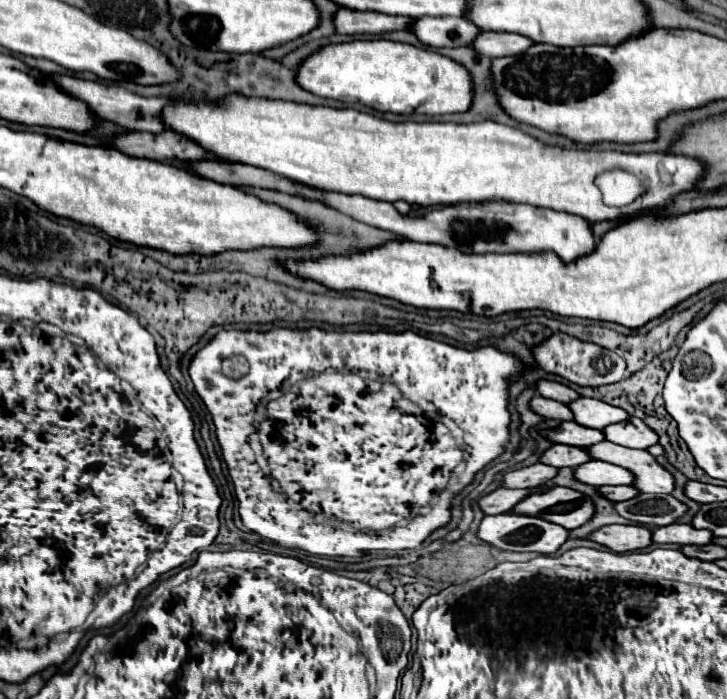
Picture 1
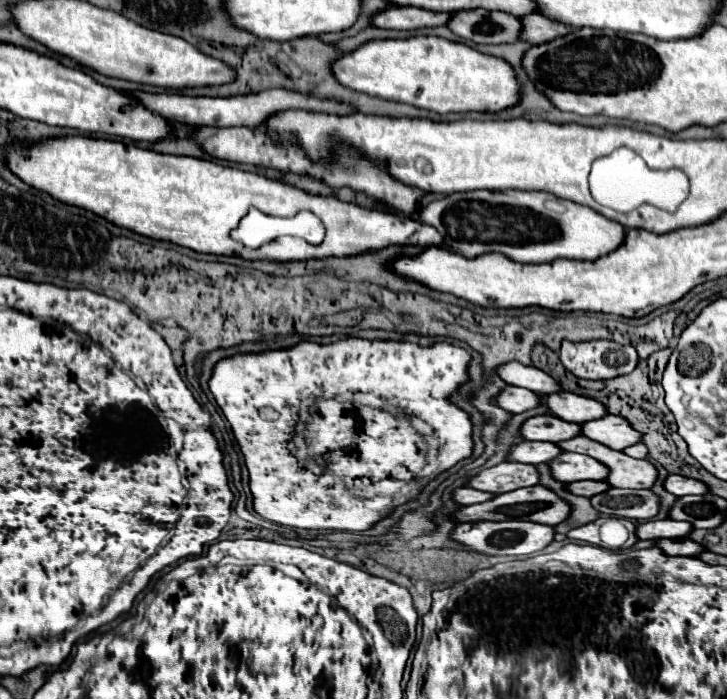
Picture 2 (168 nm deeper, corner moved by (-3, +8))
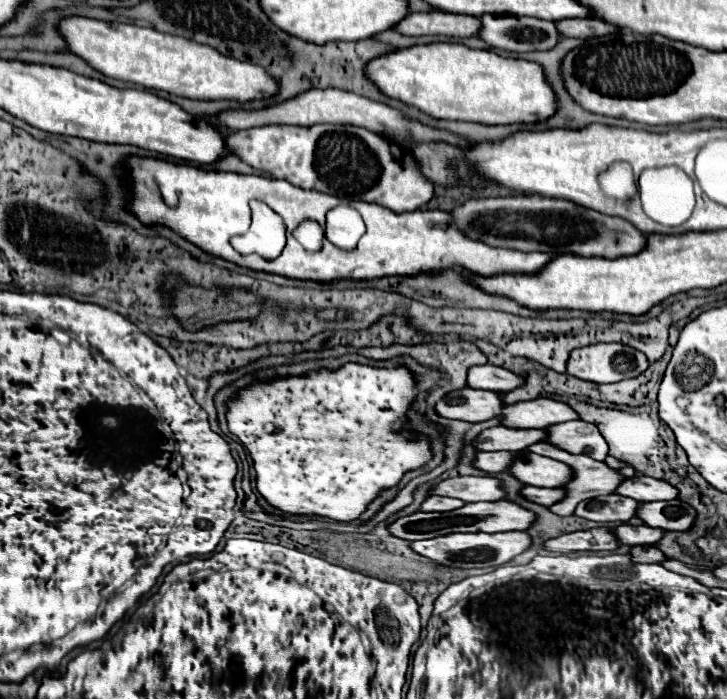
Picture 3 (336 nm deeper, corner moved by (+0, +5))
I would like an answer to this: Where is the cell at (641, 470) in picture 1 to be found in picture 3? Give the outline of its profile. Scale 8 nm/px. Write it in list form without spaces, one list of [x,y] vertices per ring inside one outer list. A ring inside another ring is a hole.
[[[536,442],[528,448],[528,452],[536,452],[540,456],[548,456],[552,460],[562,460],[564,464],[570,464],[572,466],[572,480],[568,484],[564,484],[562,488],[566,490],[566,496],[564,500],[556,502],[554,506],[550,506],[550,512],[554,512],[556,516],[570,516],[574,512],[574,508],[582,502],[582,500],[592,500],[596,496],[602,496],[602,494],[612,494],[616,490],[616,486],[624,480],[616,470],[608,468],[604,462],[596,462],[592,460],[590,456],[586,454],[568,454],[568,452],[562,452],[558,448],[552,448],[550,444],[544,444],[544,442]]]

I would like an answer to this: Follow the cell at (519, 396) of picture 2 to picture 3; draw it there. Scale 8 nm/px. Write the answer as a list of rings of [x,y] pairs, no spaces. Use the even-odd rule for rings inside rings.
[[[460,388],[452,390],[444,398],[440,398],[434,406],[438,416],[448,420],[464,420],[464,422],[484,422],[502,414],[504,404],[496,392]]]

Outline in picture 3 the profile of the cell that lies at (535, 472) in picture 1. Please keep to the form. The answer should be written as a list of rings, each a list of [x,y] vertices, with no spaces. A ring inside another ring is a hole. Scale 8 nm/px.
[[[460,476],[460,478],[448,478],[432,486],[430,496],[448,496],[448,498],[460,498],[464,502],[494,502],[502,500],[506,492],[502,490],[500,482],[490,476]]]

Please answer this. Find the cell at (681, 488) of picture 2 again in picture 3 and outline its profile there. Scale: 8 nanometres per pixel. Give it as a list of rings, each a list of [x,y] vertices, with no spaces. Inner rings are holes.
[[[632,476],[618,484],[616,492],[620,496],[628,496],[636,502],[652,502],[652,500],[672,500],[678,496],[678,490],[664,480],[652,480],[648,476]]]

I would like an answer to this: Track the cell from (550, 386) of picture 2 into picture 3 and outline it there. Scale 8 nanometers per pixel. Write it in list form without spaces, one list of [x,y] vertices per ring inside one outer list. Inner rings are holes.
[[[484,364],[484,366],[472,366],[468,370],[468,386],[480,388],[480,390],[492,390],[492,392],[510,392],[516,386],[522,386],[524,380],[520,376],[514,376],[510,370]]]

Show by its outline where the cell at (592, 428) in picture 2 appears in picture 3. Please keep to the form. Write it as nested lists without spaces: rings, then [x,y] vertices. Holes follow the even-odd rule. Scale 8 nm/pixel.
[[[582,420],[552,424],[552,428],[546,430],[544,442],[570,454],[588,454],[598,462],[604,462],[608,456],[608,444],[604,442],[598,428]]]

